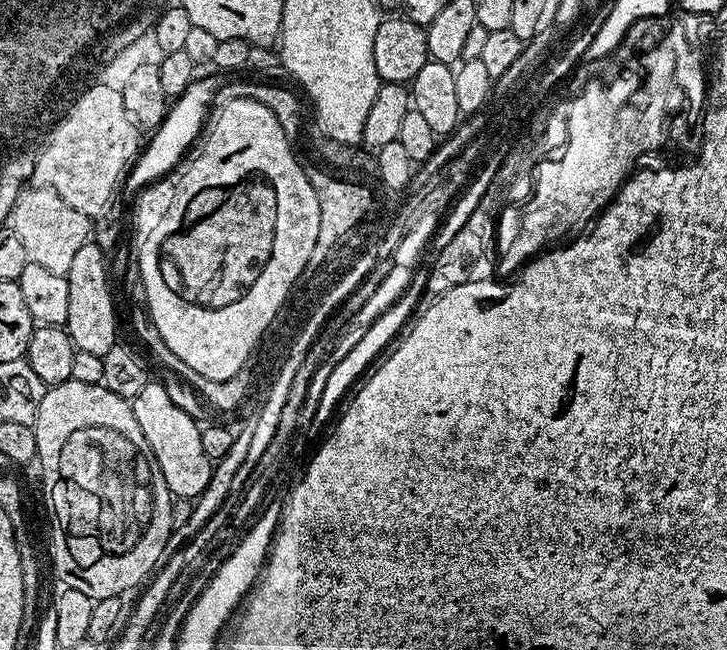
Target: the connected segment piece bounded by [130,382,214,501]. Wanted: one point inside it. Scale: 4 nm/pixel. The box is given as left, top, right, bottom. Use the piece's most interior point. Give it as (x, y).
(175, 438)

